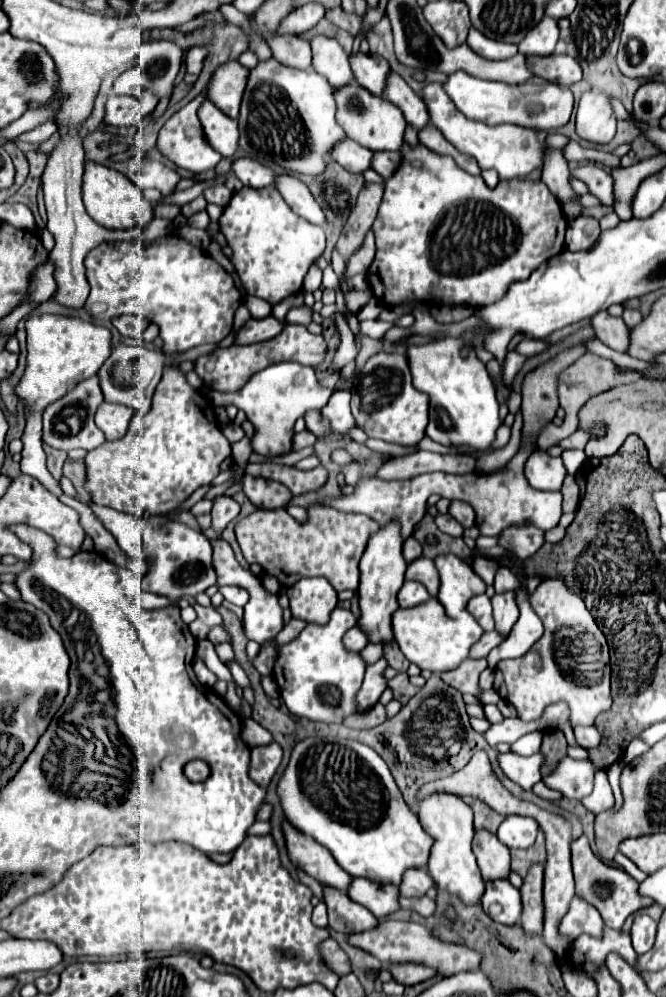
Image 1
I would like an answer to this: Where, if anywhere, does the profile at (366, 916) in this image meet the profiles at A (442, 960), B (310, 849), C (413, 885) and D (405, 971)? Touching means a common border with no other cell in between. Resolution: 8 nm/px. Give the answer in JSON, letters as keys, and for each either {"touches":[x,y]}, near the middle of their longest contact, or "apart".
{"A":{"touches":[363,930]},"B":{"touches":[334,888]},"C":"apart","D":"apart"}

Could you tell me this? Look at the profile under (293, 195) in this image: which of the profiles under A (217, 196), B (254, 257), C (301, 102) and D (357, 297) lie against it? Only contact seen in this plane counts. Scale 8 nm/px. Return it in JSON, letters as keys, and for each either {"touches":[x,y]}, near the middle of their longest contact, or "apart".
{"A":"apart","B":{"touches":[293,210]},"C":{"touches":[288,172]},"D":"apart"}

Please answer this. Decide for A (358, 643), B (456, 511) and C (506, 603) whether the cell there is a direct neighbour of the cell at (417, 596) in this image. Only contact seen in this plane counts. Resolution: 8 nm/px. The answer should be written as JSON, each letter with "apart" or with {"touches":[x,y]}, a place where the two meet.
{"A":"apart","B":"apart","C":"apart"}

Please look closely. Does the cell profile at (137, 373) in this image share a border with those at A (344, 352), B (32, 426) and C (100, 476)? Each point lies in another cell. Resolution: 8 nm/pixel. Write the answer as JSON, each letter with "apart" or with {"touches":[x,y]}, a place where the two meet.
{"A":"apart","B":{"touches":[104,361]},"C":{"touches":[150,400]}}

